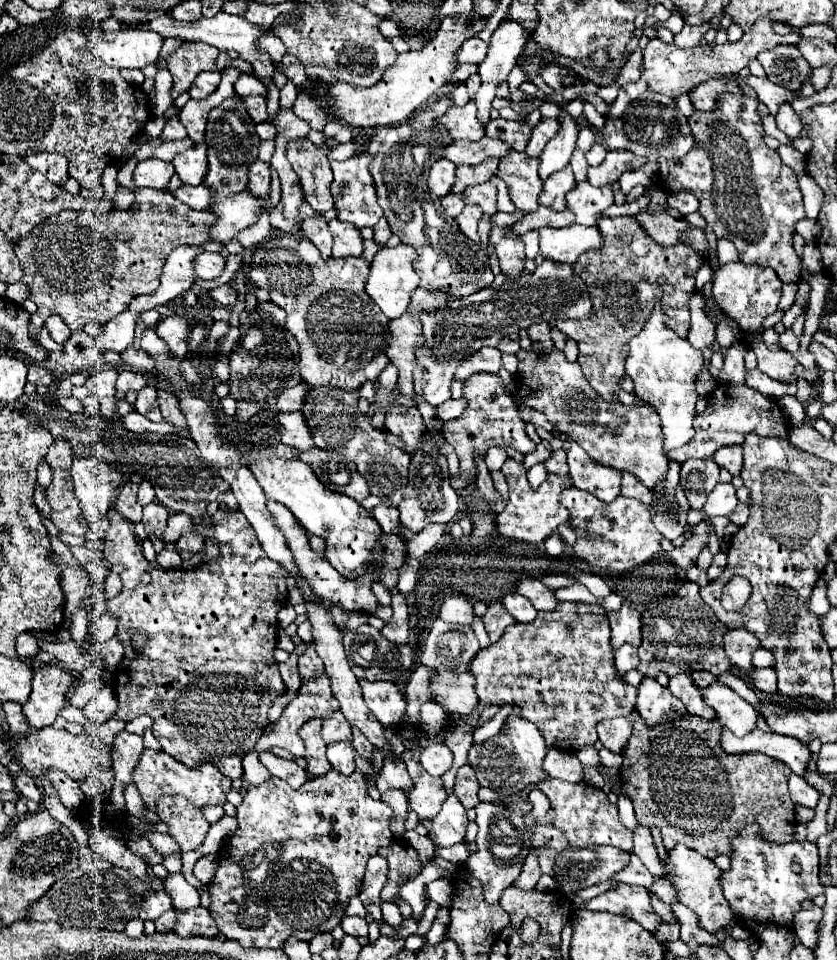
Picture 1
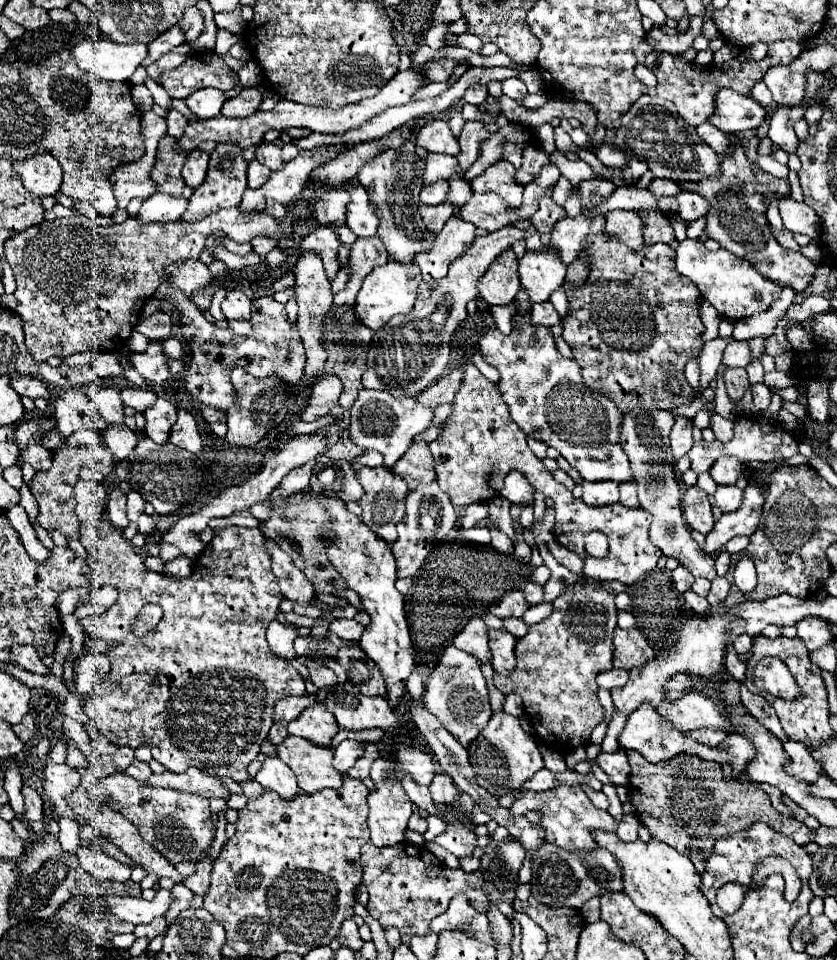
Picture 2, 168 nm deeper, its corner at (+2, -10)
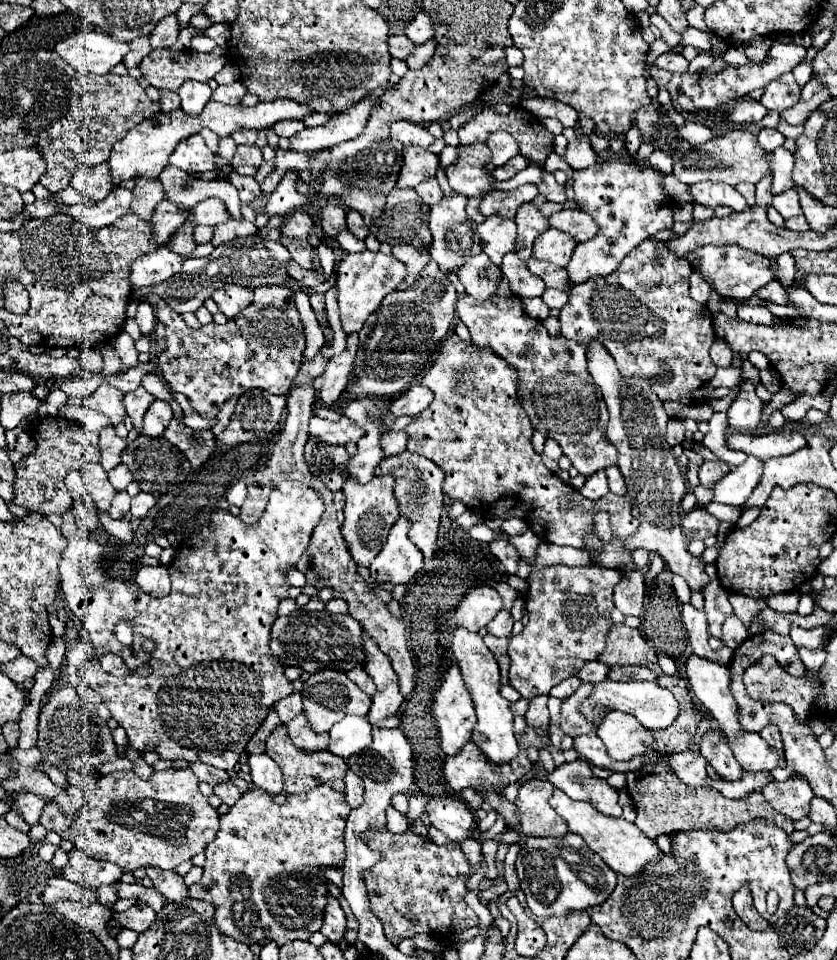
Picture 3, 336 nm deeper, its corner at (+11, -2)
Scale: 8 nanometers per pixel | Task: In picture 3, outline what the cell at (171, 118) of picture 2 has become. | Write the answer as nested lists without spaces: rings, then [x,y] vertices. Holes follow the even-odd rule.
[[[163,90],[161,96],[159,96],[159,106],[161,106],[163,112],[171,112],[171,110],[179,108],[179,96],[177,96],[177,92]]]

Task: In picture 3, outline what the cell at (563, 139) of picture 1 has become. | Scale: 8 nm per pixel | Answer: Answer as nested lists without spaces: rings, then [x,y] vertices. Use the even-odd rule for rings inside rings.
[[[525,184],[525,186],[521,186],[517,190],[509,190],[509,192],[493,190],[485,196],[485,200],[481,204],[481,212],[483,212],[483,216],[499,214],[503,218],[513,218],[517,208],[525,202],[531,202],[537,194],[539,192],[533,184]]]

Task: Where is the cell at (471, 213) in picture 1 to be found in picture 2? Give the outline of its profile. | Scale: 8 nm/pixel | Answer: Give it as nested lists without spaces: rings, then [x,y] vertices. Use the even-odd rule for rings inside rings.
[[[452,216],[442,232],[436,236],[432,248],[416,254],[414,264],[420,266],[422,278],[434,286],[436,280],[446,276],[448,266],[464,256],[466,248],[472,246],[476,240],[476,226],[472,222],[466,222],[458,216]]]

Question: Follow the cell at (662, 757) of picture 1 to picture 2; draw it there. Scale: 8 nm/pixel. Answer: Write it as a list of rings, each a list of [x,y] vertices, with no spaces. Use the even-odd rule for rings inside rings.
[[[634,750],[628,752],[628,762],[632,772],[626,788],[638,820],[650,830],[652,838],[666,842],[686,856],[692,850],[698,850],[700,860],[706,862],[714,850],[716,838],[746,830],[754,822],[766,822],[778,834],[792,838],[800,846],[806,846],[814,840],[814,830],[798,820],[778,814],[760,784],[744,778],[744,772],[736,774],[734,778],[724,778],[720,764],[700,760],[700,764],[694,764],[692,768],[680,768],[676,774],[666,776],[656,764],[642,760],[640,752]]]

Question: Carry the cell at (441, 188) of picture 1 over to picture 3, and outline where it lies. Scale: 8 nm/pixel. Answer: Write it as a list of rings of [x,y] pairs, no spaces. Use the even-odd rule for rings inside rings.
[[[429,178],[429,180],[421,182],[421,184],[415,188],[415,192],[421,196],[421,200],[423,200],[427,206],[435,206],[435,204],[439,204],[439,202],[443,200],[443,192],[441,192],[441,188],[439,188],[439,184],[437,184],[435,178]]]

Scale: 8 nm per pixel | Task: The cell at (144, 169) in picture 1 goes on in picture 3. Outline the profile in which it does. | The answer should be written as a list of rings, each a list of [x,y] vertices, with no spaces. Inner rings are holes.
[[[103,162],[99,166],[93,168],[83,168],[77,170],[71,176],[69,182],[75,190],[79,190],[85,198],[91,198],[95,202],[101,202],[107,198],[107,194],[111,192],[111,184],[109,184],[109,166]]]

